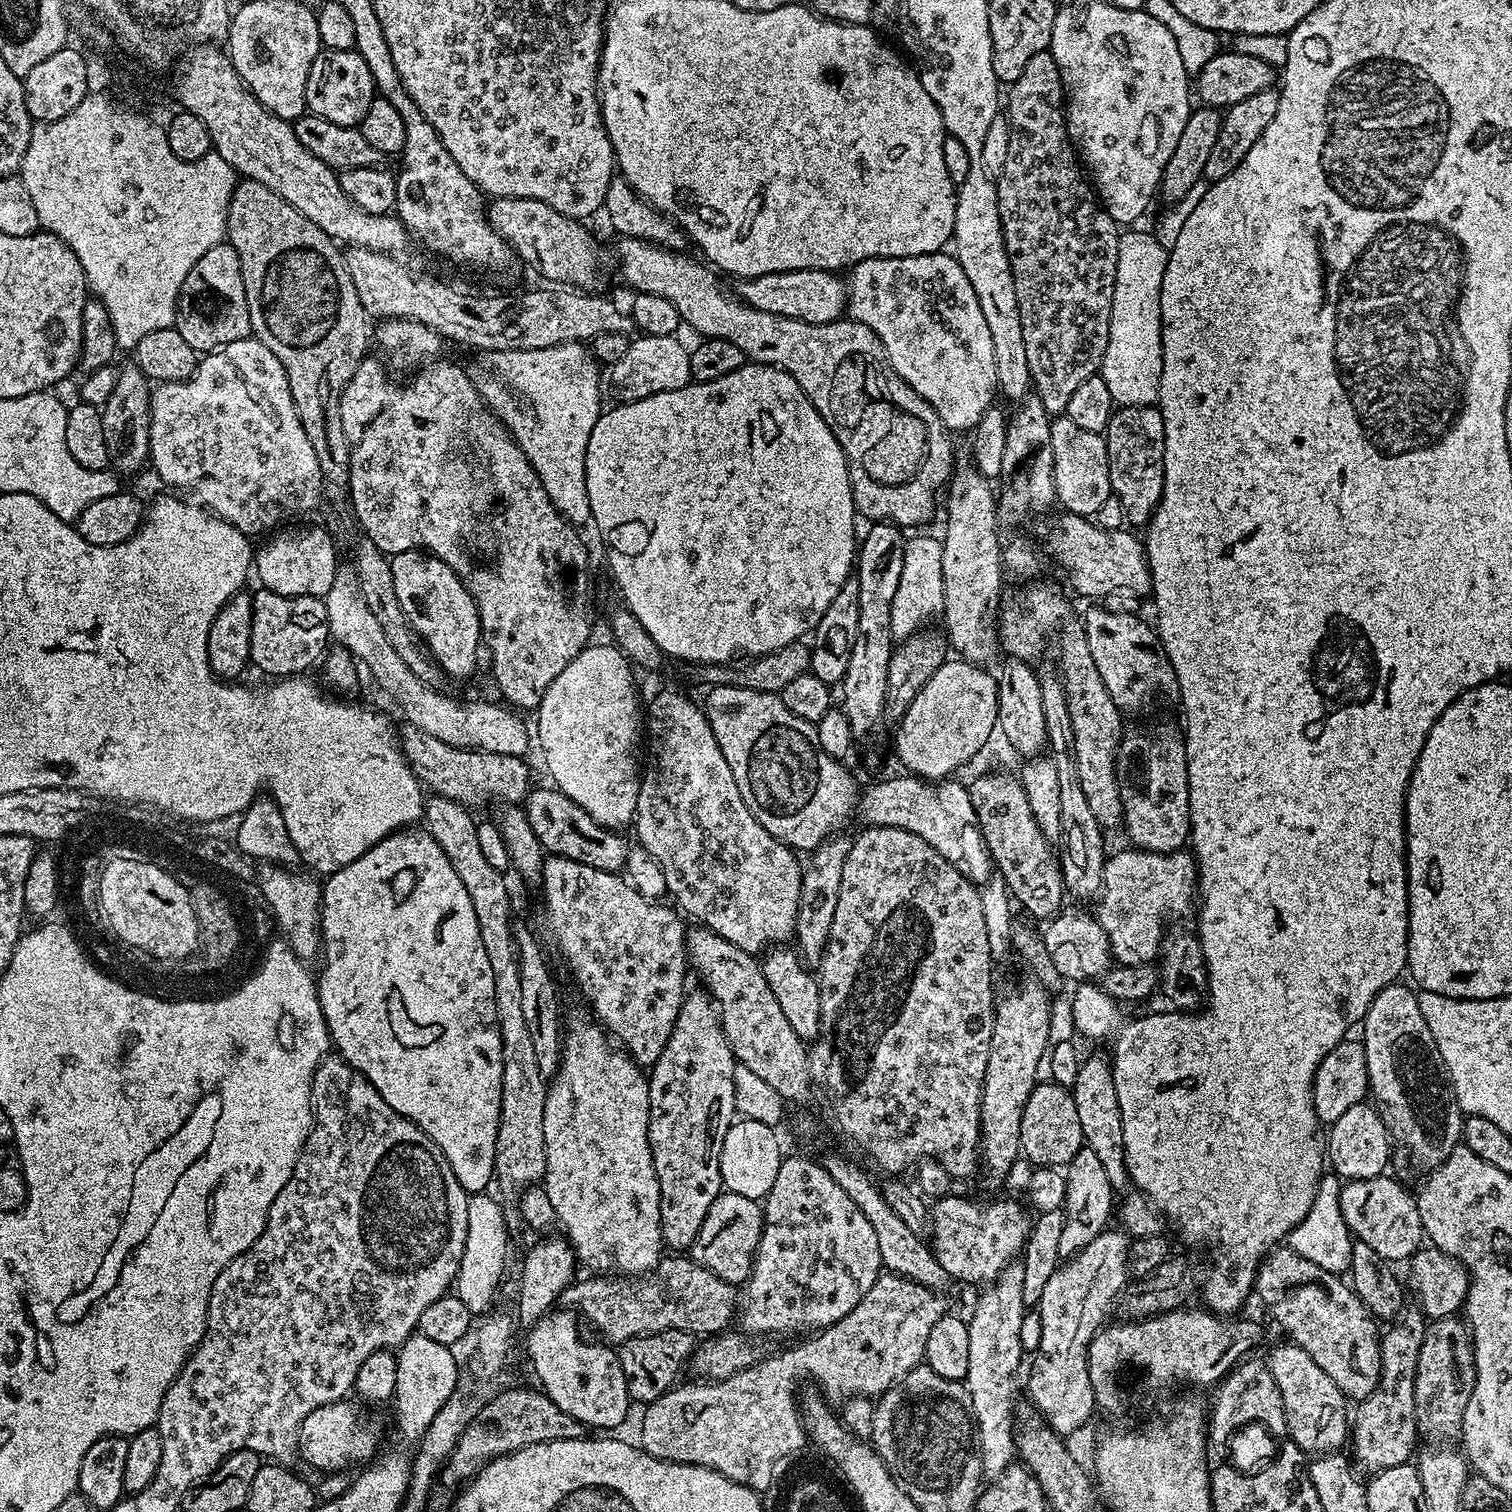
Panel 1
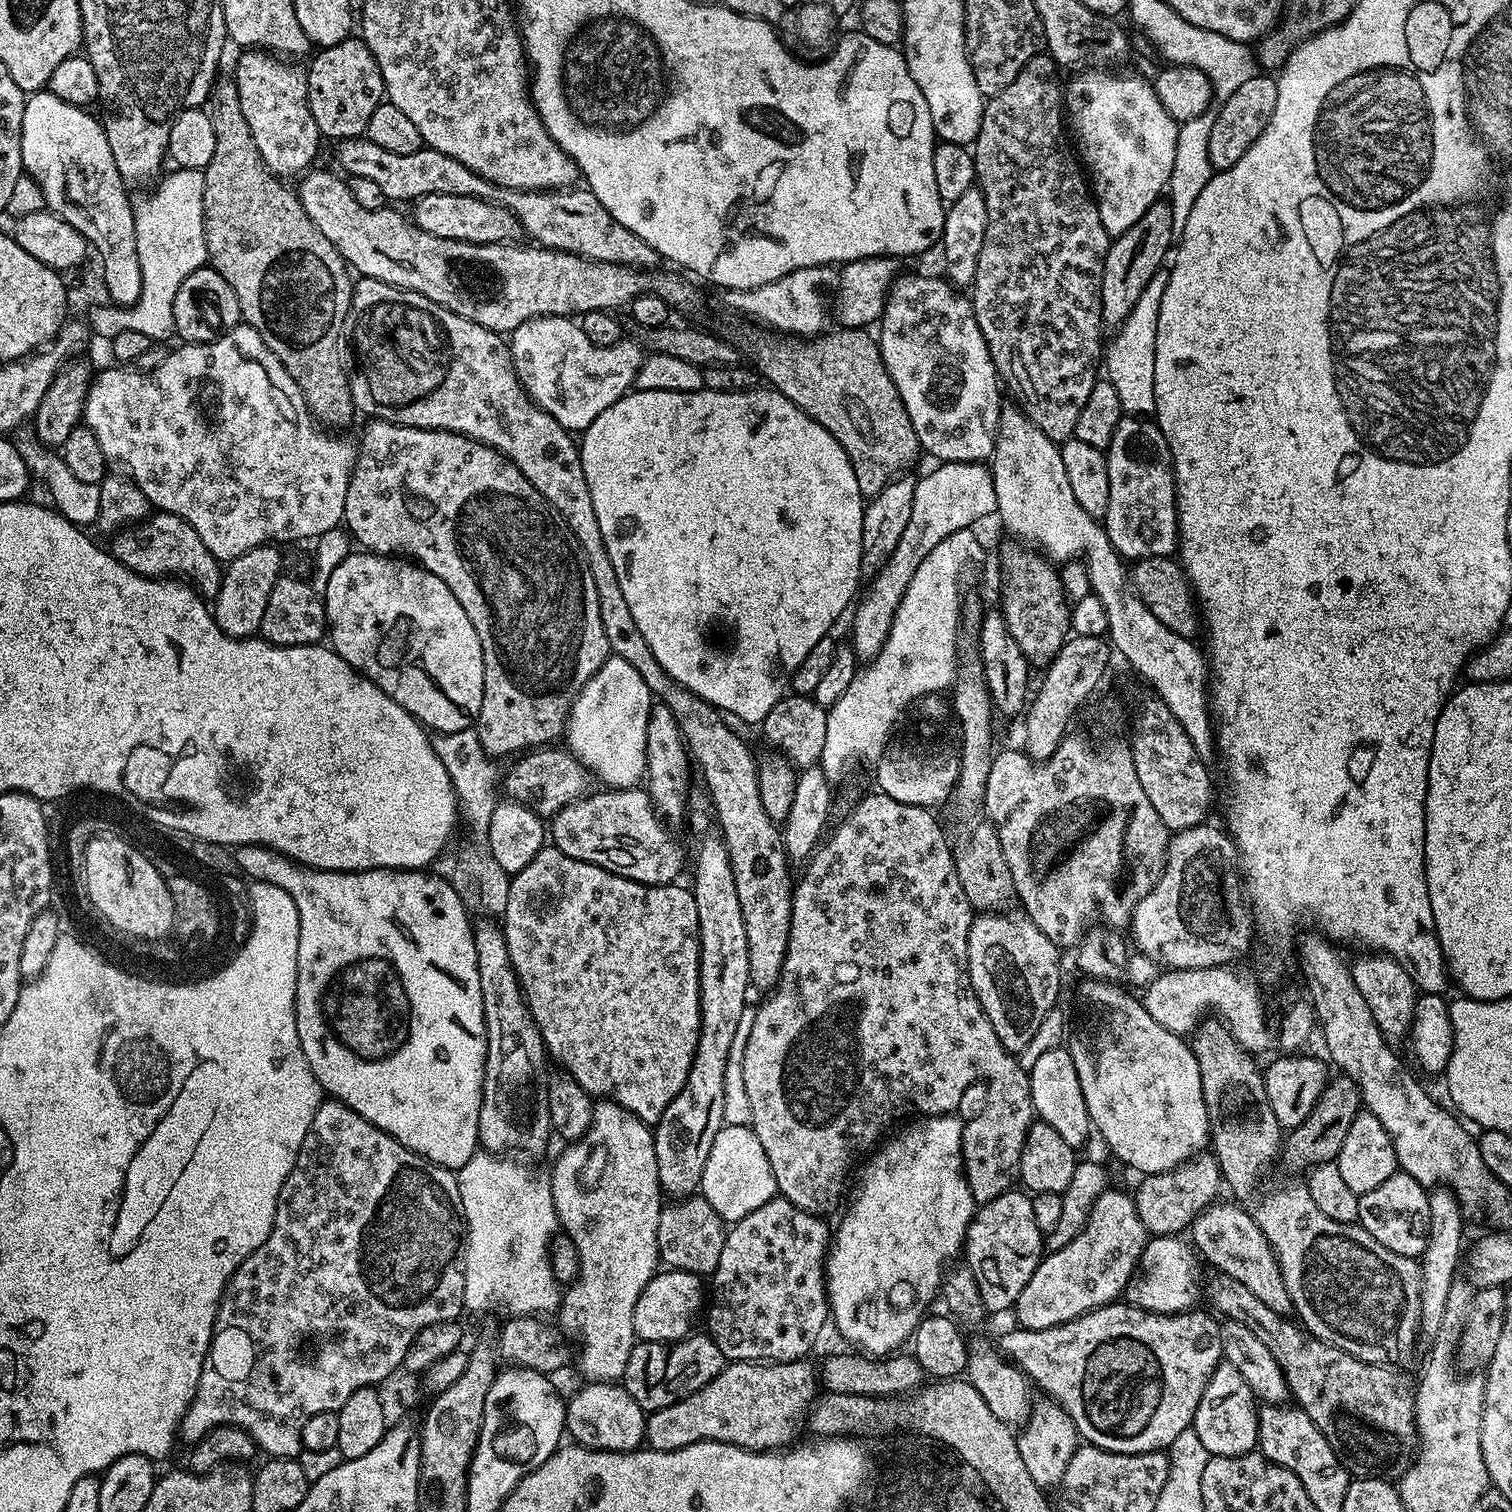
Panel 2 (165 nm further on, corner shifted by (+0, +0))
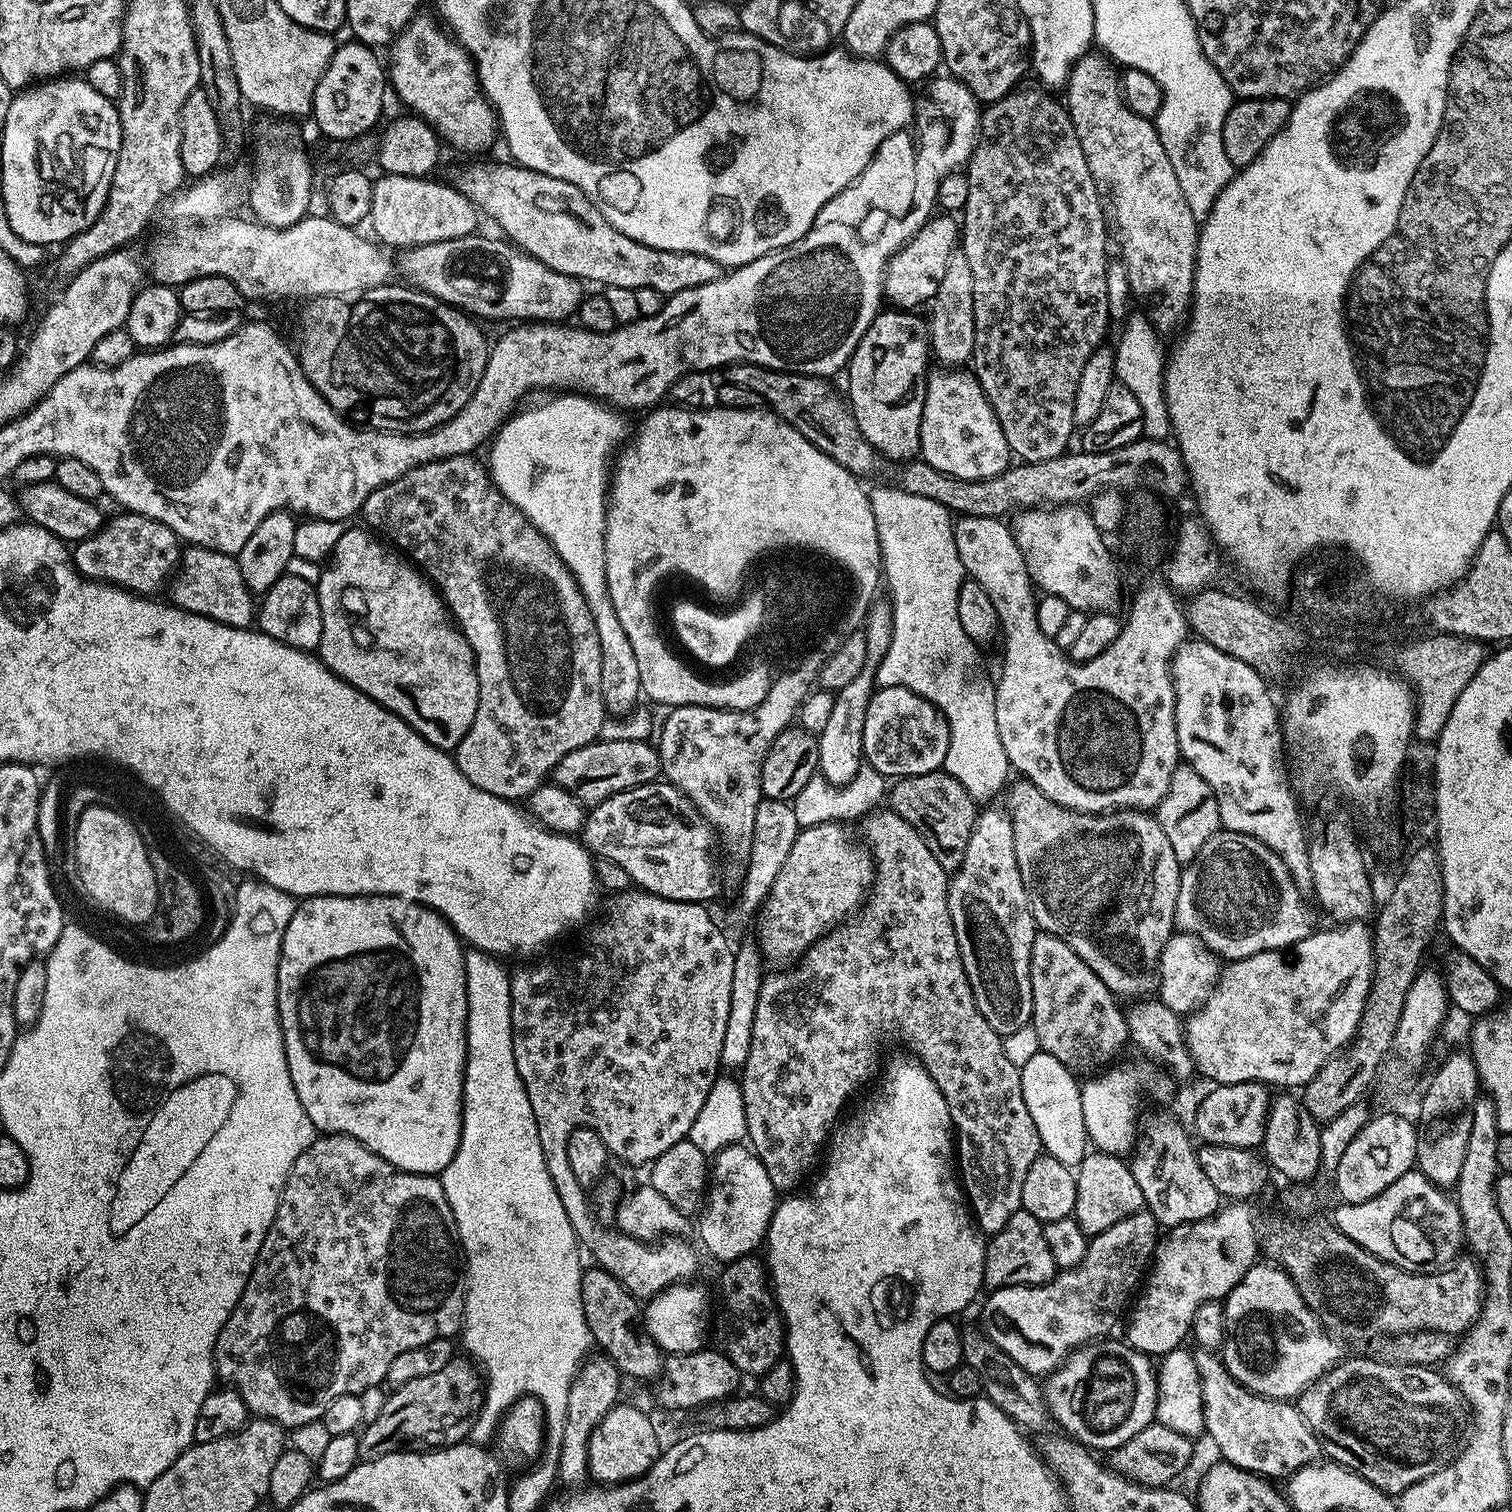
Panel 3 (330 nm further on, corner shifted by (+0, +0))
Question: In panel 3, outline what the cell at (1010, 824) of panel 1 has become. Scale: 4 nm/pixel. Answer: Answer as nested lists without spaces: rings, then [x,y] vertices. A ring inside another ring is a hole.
[[[1020,778],[1017,779],[1017,784],[1013,783],[1011,787],[1007,789],[1006,797],[1008,796],[1008,804],[1006,803],[1006,811],[1008,817],[1012,819],[1012,825],[1014,826],[1014,854],[1018,858],[1018,868],[1022,874],[1022,882],[1026,886],[1028,891],[1028,901],[1032,907],[1032,916],[1036,919],[1037,929],[1054,934],[1058,938],[1062,938],[1062,942],[1066,942],[1070,946],[1070,950],[1074,950],[1074,954],[1078,954],[1078,958],[1082,958],[1082,962],[1086,962],[1086,966],[1090,966],[1090,970],[1094,970],[1094,974],[1098,974],[1098,978],[1102,978],[1102,982],[1106,982],[1106,986],[1112,991],[1113,996],[1117,998],[1123,998],[1123,996],[1136,996],[1132,998],[1148,998],[1153,995],[1159,989],[1160,977],[1158,975],[1158,969],[1160,966],[1160,955],[1162,950],[1166,946],[1168,940],[1174,934],[1176,928],[1176,903],[1178,902],[1178,886],[1180,885],[1180,874],[1182,866],[1178,862],[1178,858],[1174,858],[1174,849],[1170,847],[1170,842],[1166,838],[1166,833],[1162,830],[1162,826],[1156,821],[1155,815],[1149,814],[1144,810],[1113,810],[1107,814],[1093,814],[1091,812],[1074,812],[1069,808],[1063,808],[1058,806],[1054,802],[1050,802],[1050,798],[1046,798],[1042,794],[1042,790],[1038,790],[1038,786],[1034,786],[1029,780]]]

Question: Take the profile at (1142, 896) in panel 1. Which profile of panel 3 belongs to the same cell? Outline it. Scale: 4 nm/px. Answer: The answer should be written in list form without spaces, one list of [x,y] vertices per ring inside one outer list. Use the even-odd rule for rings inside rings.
[[[1221,830],[1202,846],[1191,864],[1183,867],[1176,903],[1176,928],[1198,937],[1221,961],[1245,960],[1254,954],[1287,950],[1314,931],[1312,908],[1304,901],[1305,893],[1294,882],[1286,862],[1258,838]]]

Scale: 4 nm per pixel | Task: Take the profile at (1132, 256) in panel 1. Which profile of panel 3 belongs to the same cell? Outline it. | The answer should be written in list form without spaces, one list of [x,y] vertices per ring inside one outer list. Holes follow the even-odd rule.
[[[1143,314],[1132,316],[1124,324],[1124,329],[1120,332],[1120,341],[1114,344],[1116,354],[1116,379],[1119,384],[1126,386],[1130,394],[1134,394],[1134,399],[1138,401],[1138,407],[1142,409],[1142,426],[1144,427],[1144,436],[1150,440],[1168,440],[1172,436],[1172,423],[1170,422],[1170,410],[1166,402],[1164,393],[1164,365],[1166,363],[1166,348],[1160,345],[1162,340],[1161,333],[1156,331]]]

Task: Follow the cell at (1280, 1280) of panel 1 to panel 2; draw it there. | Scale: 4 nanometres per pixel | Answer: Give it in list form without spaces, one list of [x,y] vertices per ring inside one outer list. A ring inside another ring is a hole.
[[[1236,1202],[1220,1203],[1209,1204],[1192,1219],[1190,1240],[1195,1251],[1204,1260],[1208,1259],[1216,1267],[1217,1273],[1234,1278],[1234,1282],[1242,1282],[1242,1286],[1248,1287],[1263,1304],[1270,1306],[1270,1310],[1281,1314],[1291,1313],[1292,1299],[1286,1292],[1276,1255],[1270,1242],[1266,1242],[1266,1234],[1258,1230],[1258,1222],[1254,1222],[1252,1213],[1247,1207]]]

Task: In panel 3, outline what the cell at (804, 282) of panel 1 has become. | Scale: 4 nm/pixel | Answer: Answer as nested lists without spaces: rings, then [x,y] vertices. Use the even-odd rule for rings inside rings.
[[[936,214],[932,219],[927,220],[917,230],[912,239],[904,243],[904,247],[897,250],[890,258],[888,270],[884,273],[884,300],[896,310],[916,310],[919,304],[927,305],[937,294],[938,286],[945,277],[946,265],[949,264],[950,254],[954,254],[962,240],[962,228],[959,223],[951,220],[948,214]]]

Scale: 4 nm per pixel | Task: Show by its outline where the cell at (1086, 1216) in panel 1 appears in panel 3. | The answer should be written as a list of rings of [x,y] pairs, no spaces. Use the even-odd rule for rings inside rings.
[[[1145,1210],[1130,1214],[1130,1218],[1122,1218],[1122,1222],[1114,1222],[1110,1230],[1102,1230],[1102,1234],[1091,1237],[1088,1249],[1077,1267],[1071,1270],[1057,1271],[1052,1279],[1044,1284],[1019,1284],[1009,1288],[998,1288],[991,1293],[992,1297],[984,1304],[984,1313],[980,1320],[982,1331],[990,1337],[994,1346],[1001,1348],[1029,1376],[1047,1377],[1068,1357],[1087,1344],[1107,1337],[1108,1332],[1125,1315],[1150,1261],[1156,1250],[1161,1225],[1157,1224],[1152,1213]]]

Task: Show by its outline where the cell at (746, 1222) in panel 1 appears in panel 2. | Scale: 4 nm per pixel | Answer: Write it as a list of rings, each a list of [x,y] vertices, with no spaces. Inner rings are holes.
[[[699,1194],[668,1203],[661,1207],[658,1218],[658,1250],[661,1261],[669,1269],[678,1271],[699,1274],[715,1272],[726,1235],[725,1221],[721,1220],[714,1206],[710,1206],[710,1202],[706,1202]]]

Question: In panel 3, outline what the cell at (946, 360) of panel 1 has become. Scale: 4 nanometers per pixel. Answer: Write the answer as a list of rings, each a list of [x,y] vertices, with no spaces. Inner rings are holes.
[[[966,370],[939,371],[933,371],[928,377],[926,402],[922,406],[920,435],[922,459],[930,466],[934,466],[934,470],[942,470],[942,474],[963,480],[985,480],[1008,471],[1013,455],[1008,448],[1006,434],[1002,434],[1002,426],[975,375],[971,371],[964,372]]]

